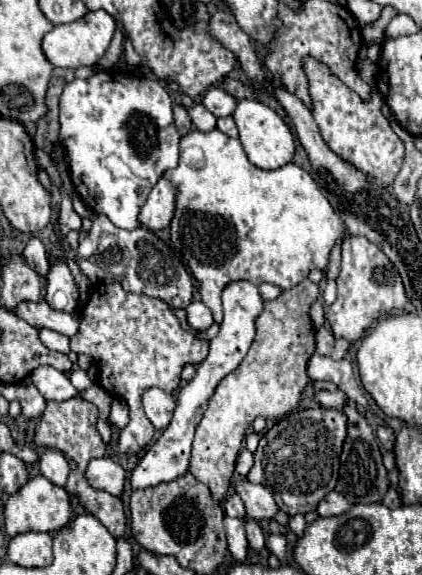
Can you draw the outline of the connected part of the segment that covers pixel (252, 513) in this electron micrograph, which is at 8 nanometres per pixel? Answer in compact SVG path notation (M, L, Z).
M240 479L236 483L236 493L244 501L248 517L252 517L256 521L272 519L274 513L278 511L272 493L266 487L258 485L258 483L250 483L248 479Z

